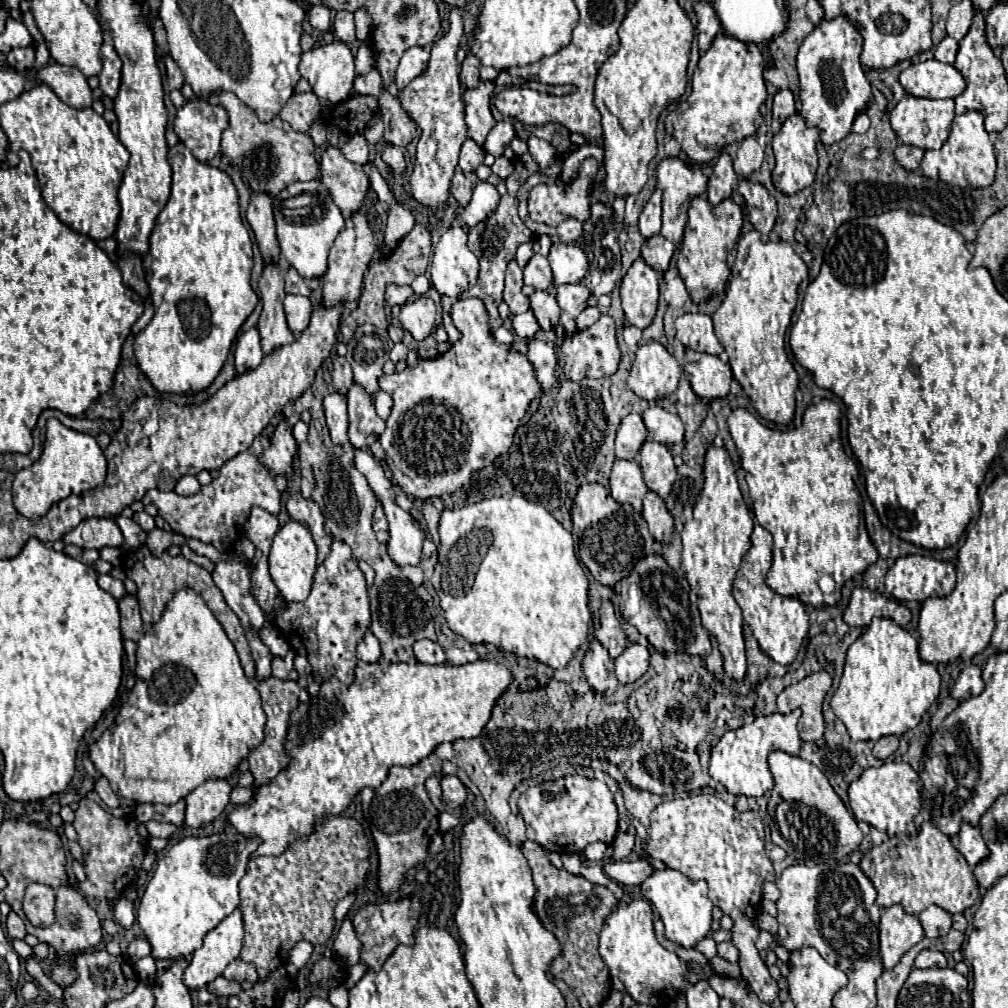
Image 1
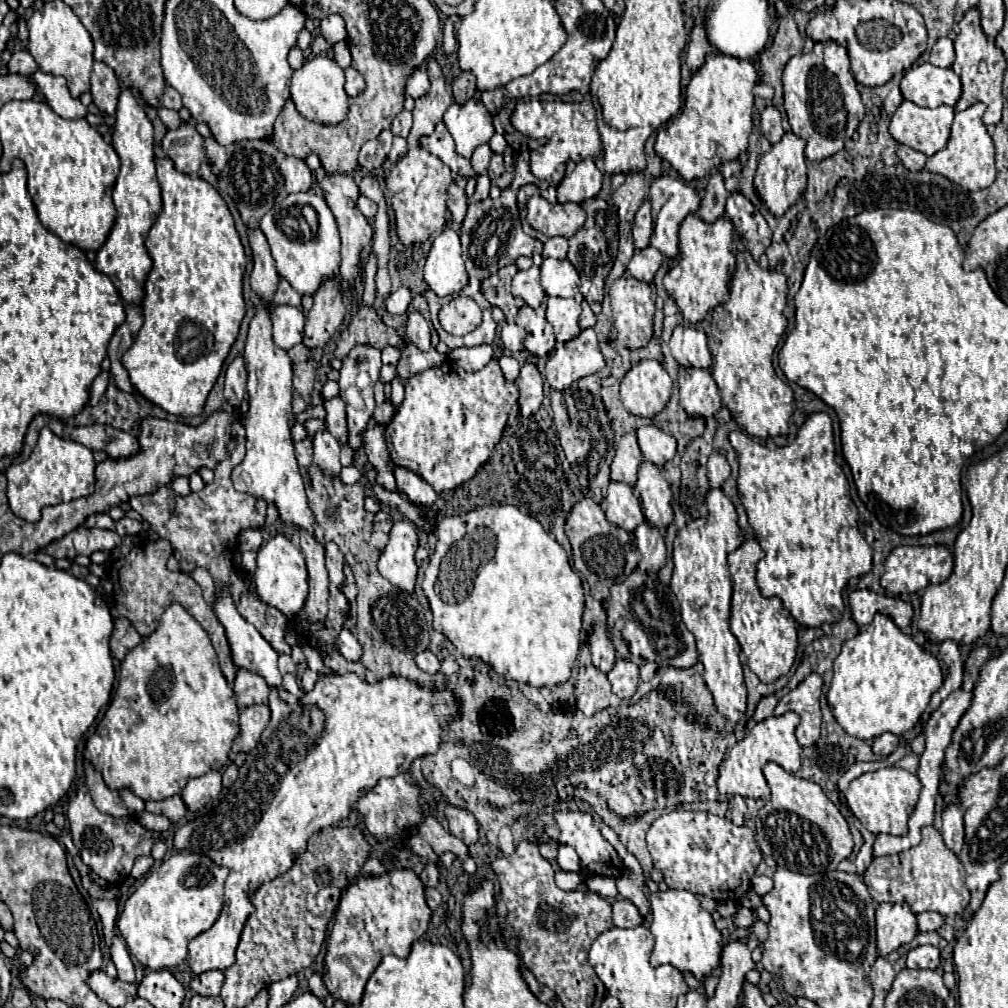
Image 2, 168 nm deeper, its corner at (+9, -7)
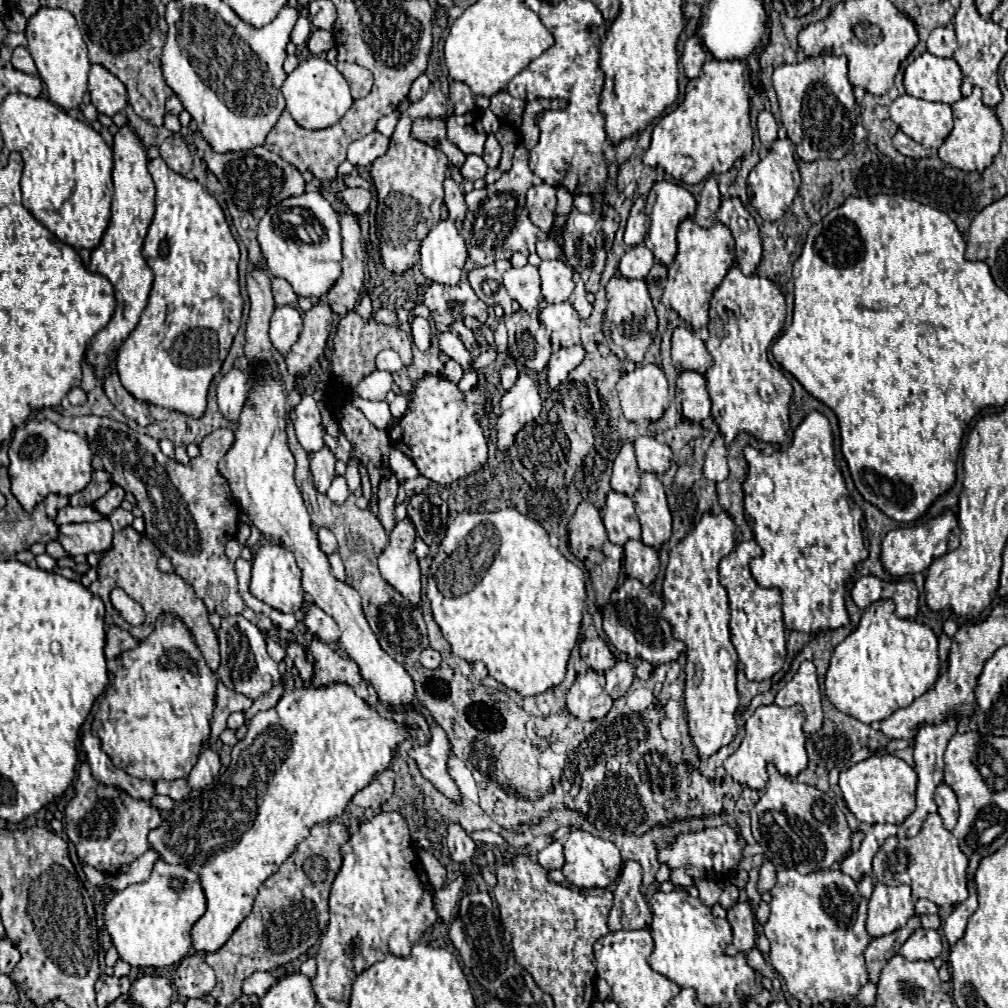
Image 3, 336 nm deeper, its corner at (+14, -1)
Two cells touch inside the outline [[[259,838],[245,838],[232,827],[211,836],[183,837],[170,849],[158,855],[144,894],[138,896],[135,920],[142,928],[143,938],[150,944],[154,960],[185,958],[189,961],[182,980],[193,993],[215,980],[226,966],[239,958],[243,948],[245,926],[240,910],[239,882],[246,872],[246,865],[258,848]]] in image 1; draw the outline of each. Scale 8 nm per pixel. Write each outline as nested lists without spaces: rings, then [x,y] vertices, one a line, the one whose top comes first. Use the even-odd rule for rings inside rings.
[[[232,827],[211,836],[183,837],[158,855],[144,894],[138,896],[135,920],[150,944],[154,960],[189,960],[204,936],[240,905],[239,882],[258,848],[259,838],[245,838]]]
[[[237,907],[230,916],[226,916],[218,926],[206,933],[202,947],[197,948],[193,952],[193,956],[189,958],[189,964],[185,968],[182,978],[188,989],[195,993],[197,990],[207,987],[207,984],[212,980],[218,978],[230,962],[233,962],[235,958],[239,958],[243,948],[244,936],[243,914],[240,907]]]

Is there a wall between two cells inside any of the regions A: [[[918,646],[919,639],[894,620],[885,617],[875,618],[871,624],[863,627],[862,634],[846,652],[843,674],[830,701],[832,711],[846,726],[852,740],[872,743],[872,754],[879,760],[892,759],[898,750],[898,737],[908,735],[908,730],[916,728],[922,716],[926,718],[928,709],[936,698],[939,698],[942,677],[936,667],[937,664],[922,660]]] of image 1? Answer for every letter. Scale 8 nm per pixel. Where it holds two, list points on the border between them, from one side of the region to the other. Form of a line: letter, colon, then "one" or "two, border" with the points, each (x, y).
A: two, border (899, 736), (895, 734), (883, 735), (871, 742)

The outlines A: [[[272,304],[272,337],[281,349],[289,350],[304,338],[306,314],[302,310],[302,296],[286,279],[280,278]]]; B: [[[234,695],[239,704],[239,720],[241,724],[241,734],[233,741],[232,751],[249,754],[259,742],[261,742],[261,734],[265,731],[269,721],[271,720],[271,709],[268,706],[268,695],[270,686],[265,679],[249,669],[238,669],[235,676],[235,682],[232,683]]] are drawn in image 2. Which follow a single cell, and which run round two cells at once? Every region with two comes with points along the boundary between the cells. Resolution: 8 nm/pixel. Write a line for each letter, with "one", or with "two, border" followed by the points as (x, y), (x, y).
A: two, border (274, 305), (279, 303), (293, 304), (301, 308)
B: two, border (267, 704), (253, 703), (240, 710)

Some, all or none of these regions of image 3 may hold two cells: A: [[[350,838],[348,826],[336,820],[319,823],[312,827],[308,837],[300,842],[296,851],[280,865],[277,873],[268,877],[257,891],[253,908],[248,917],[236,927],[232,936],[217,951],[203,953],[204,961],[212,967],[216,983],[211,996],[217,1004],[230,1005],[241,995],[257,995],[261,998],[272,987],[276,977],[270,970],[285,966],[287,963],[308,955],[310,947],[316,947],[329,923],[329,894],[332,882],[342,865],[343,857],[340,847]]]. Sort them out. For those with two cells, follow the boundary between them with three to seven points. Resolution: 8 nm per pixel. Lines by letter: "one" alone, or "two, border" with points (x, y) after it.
A: two, border (269, 972), (259, 970), (252, 972), (241, 984), (241, 991), (243, 993)

